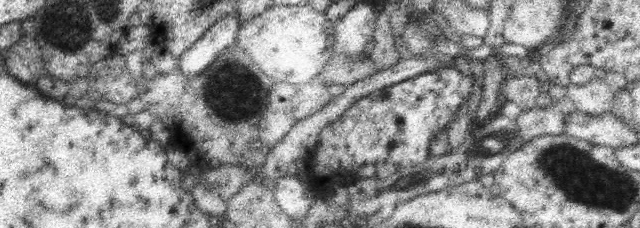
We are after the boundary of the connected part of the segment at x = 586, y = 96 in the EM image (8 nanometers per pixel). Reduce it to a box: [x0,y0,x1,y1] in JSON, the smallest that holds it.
[566,80,614,116]

